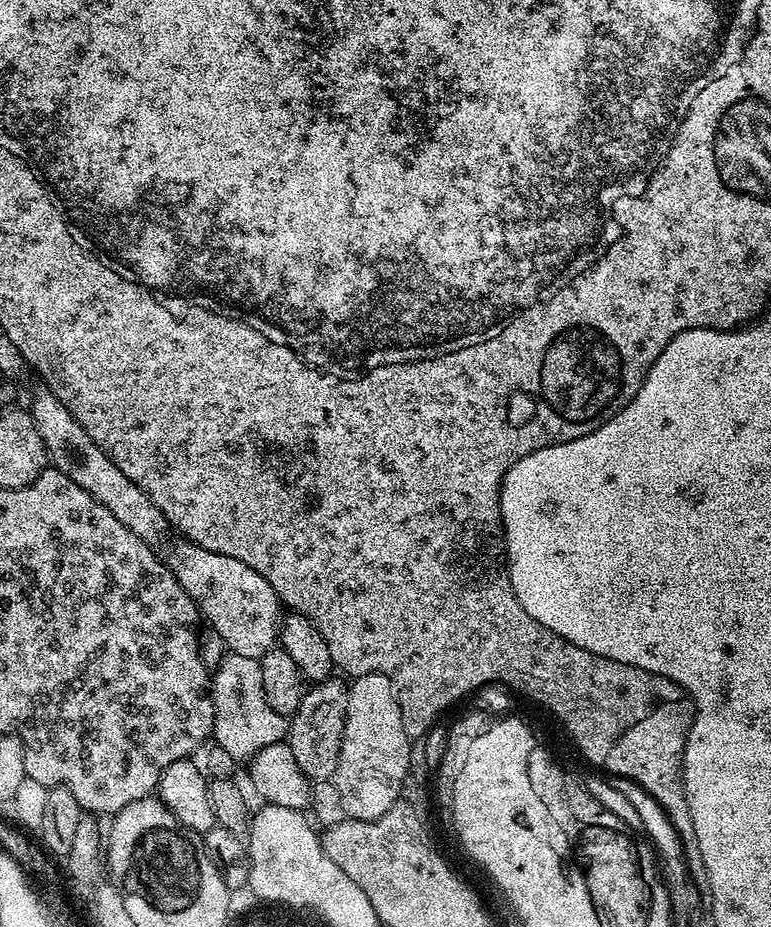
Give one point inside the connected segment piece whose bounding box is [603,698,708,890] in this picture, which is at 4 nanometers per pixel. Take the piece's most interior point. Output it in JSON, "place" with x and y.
{"place":[651,753]}

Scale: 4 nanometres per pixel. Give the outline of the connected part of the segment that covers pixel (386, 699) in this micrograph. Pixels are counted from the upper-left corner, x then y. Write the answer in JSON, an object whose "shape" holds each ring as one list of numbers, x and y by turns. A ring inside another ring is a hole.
{"shape":[[377,672,357,676,351,683,347,685,348,705,346,706,345,728,341,736,340,756,337,758,334,782,338,786,338,794,342,794,342,806,346,806,351,819,373,820,401,799,400,790,406,784,400,779,403,733,400,728,399,713,396,712,400,699,396,696,392,683]]}

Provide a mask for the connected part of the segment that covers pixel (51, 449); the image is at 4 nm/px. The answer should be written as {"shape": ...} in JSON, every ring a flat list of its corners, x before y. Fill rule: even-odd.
{"shape":[[43,386,37,388,32,396,30,424,38,430,54,467,85,488,102,506,106,506,106,510,110,510,110,514,114,514,114,518,118,518,118,522,122,522,122,526,138,534,142,542,159,553,182,590,190,594,201,617,216,631,217,638,228,647,231,655,259,660,271,648,277,647,282,605,274,586,270,586,256,570,250,570,250,566,238,562,238,558,214,554,179,534,173,534,162,510,158,510,158,506,154,506,152,499,141,488,134,486,134,482,125,480,112,460,92,464,96,459,101,459,100,449,51,390]]}

